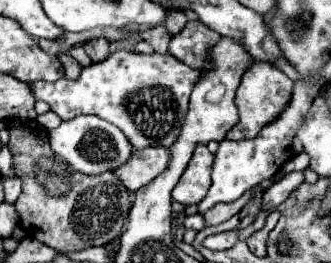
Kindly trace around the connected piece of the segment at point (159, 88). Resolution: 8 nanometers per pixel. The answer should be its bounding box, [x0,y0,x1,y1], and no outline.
[29,50,199,150]

